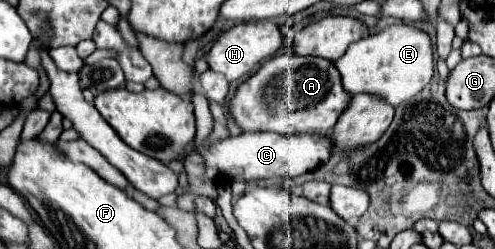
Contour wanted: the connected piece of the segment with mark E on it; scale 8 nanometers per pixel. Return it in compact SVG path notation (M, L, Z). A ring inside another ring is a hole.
M394 23L376 35L354 41L334 65L340 71L342 85L348 93L372 93L396 107L410 101L410 97L430 83L434 71L432 41L426 31L412 23Z

